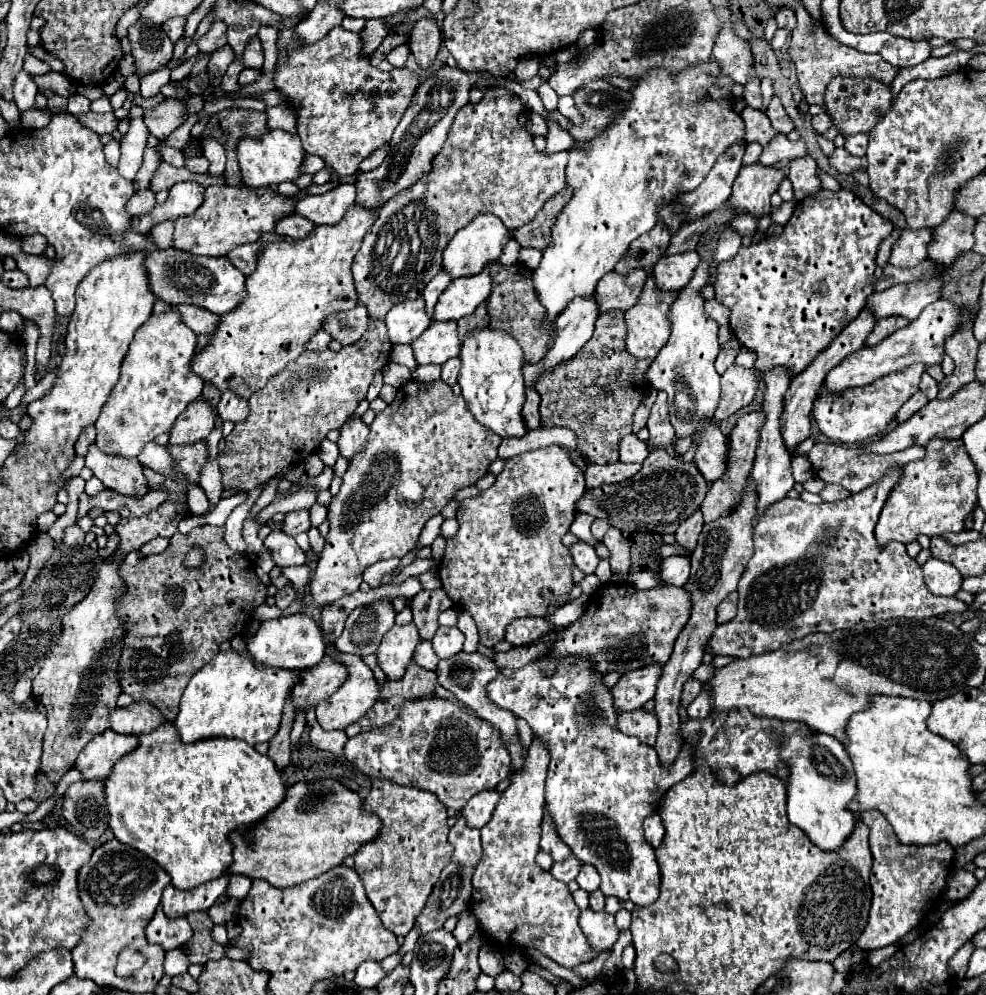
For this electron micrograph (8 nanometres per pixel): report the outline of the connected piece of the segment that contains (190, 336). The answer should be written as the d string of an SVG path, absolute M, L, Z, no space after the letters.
M168 308L162 314L152 314L144 326L140 326L130 342L120 368L120 380L108 396L100 418L96 444L100 450L112 456L138 456L146 442L158 434L170 432L178 414L202 394L204 382L198 374L192 374L192 356L198 344L198 336L184 326L180 312Z

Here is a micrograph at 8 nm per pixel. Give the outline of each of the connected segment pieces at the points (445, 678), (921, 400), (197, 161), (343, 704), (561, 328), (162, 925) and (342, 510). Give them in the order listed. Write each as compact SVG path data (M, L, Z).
M458 652L458 654L452 656L452 658L440 660L440 662L438 662L438 668L436 668L438 682L440 682L446 690L450 690L460 702L468 704L480 718L492 722L492 724L500 730L504 742L508 742L506 746L508 746L508 750L510 750L510 754L512 754L512 766L514 766L514 770L518 770L518 768L522 766L524 758L526 758L526 750L524 750L522 744L518 742L518 732L516 732L514 714L508 712L508 710L500 710L500 706L492 706L492 702L488 702L488 696L484 694L484 686L488 686L488 682L492 682L492 678L496 678L498 672L500 672L500 670L498 670L498 666L494 664L494 660L486 658L486 656L480 654L480 652L472 652L472 654Z
M924 392L914 394L914 396L912 396L910 400L906 400L906 402L902 404L902 408L898 410L898 414L896 414L896 422L904 422L904 420L908 420L910 416L914 416L926 402L928 402L928 398L926 398Z
M196 156L196 158L186 158L186 168L190 172L200 172L200 174L206 174L208 170L208 160L204 156Z
M334 644L326 646L326 656L328 654L332 654L332 658L336 658L336 662L344 662L344 666L348 666L348 678L344 680L344 686L340 686L340 690L336 690L328 700L324 700L316 706L316 718L324 730L344 730L348 724L352 724L362 714L366 714L366 710L376 702L378 686L376 686L376 678L374 678L372 670L354 654L340 654L334 648Z
M592 294L592 298L574 298L574 300L564 308L564 312L556 318L554 344L552 344L552 348L546 352L544 360L540 360L538 364L528 364L528 366L524 366L524 380L526 380L526 386L534 386L534 382L540 378L542 372L554 368L554 366L560 364L560 362L570 360L570 358L592 338L596 318L598 318L598 306L596 306L596 300L594 300L594 294Z
M156 910L152 922L146 926L146 938L150 944L160 944L164 950L174 950L192 938L192 928L184 916L168 918L164 910Z
M408 380L396 394L396 400L388 404L370 424L370 436L364 450L350 458L348 470L342 476L340 492L328 506L330 532L326 536L324 550L320 552L318 566L312 574L310 594L320 604L332 604L334 600L354 594L362 582L362 572L374 562L388 558L402 558L416 546L424 524L438 514L454 496L456 490L474 484L486 474L488 466L498 458L500 436L484 428L468 412L462 396L456 396L448 384L434 380L428 384Z

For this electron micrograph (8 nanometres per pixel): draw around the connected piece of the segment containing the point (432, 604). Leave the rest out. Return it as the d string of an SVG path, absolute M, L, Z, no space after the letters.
M442 588L438 590L422 590L412 598L412 614L414 622L420 630L422 640L430 640L438 628L438 614L452 606L448 594Z

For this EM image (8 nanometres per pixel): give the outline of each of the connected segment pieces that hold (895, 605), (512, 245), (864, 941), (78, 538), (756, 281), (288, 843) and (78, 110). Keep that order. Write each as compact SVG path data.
M902 468L890 470L880 482L832 504L806 504L802 500L784 498L774 506L768 506L754 526L754 556L750 558L738 584L738 614L734 620L714 630L708 648L712 648L714 654L748 658L752 654L778 650L784 642L792 642L810 632L834 632L872 620L928 618L948 612L964 612L966 604L958 598L940 598L926 590L922 570L916 560L906 554L904 544L888 542L880 546L874 538L874 526L882 506L900 476Z
M512 238L512 240L508 242L508 246L504 246L502 256L500 256L500 262L502 262L502 264L506 264L506 266L514 264L514 262L518 260L518 250L520 250L520 244Z
M866 810L860 818L870 828L870 850L872 850L872 872L870 872L870 886L872 886L872 908L868 916L868 924L858 938L858 946L864 950L874 950L880 946L888 946L898 942L906 932L920 924L924 914L940 900L946 876L952 870L954 850L948 842L940 846L908 846L902 844L888 820L878 814L878 810Z
M74 524L74 526L68 526L64 530L64 538L62 538L62 544L66 546L78 546L84 542L84 532Z
M844 188L838 192L820 190L820 194L806 196L796 204L780 238L764 238L758 244L740 248L732 260L718 264L716 300L730 308L730 328L742 346L756 352L756 368L760 372L774 366L788 366L794 374L802 372L814 360L814 354L822 352L860 314L868 296L874 292L872 276L878 246L892 230L894 224L868 208L854 192Z
M298 782L264 820L256 822L246 832L234 830L230 834L232 864L228 874L242 874L250 880L260 878L276 888L296 886L340 866L344 856L354 854L360 844L376 838L378 830L378 816L364 812L358 794L340 782Z
M72 94L68 98L68 112L70 114L84 114L90 110L90 100L82 94Z

